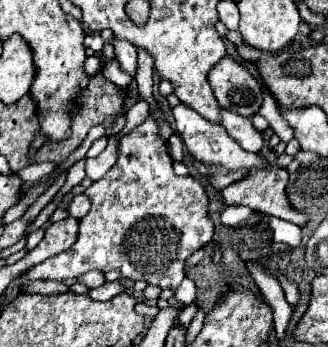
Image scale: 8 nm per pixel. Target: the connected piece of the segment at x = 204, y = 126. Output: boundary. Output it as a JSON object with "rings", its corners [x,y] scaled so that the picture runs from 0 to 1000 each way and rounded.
{"rings":[[[543,300],[524,311],[524,334],[537,346],[537,380],[549,386],[549,398],[561,403],[573,438],[604,455],[610,467],[622,467],[628,478],[683,478],[695,490],[726,490],[726,484],[762,484],[762,478],[811,478],[817,461],[799,444],[762,444],[750,432],[732,427],[732,415],[720,415],[720,403],[707,403],[677,357],[646,357],[634,346],[622,346],[610,329],[598,329],[585,311]]]}

